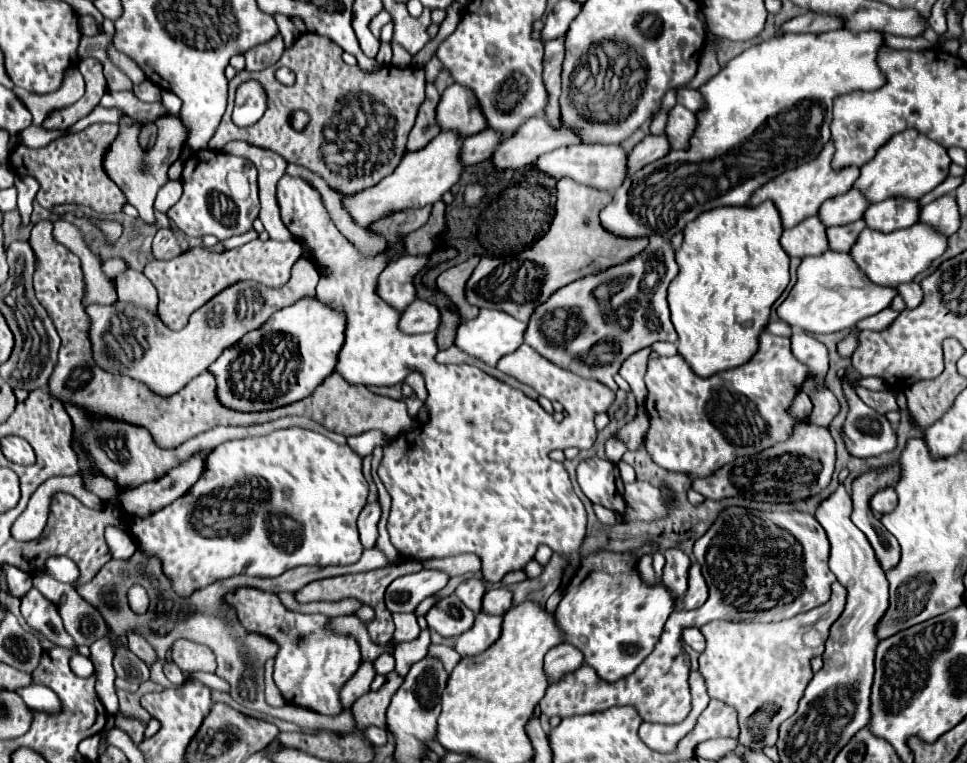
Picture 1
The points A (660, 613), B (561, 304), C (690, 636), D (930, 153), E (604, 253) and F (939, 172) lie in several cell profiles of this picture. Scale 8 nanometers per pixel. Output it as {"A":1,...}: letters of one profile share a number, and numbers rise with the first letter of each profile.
{"A":1,"B":2,"C":3,"D":4,"E":5,"F":4}

